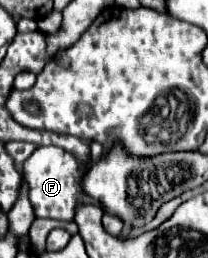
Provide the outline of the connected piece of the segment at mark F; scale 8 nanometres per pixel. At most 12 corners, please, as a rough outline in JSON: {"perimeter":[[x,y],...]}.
{"perimeter":[[37,147],[23,175],[37,217],[71,221],[79,187],[77,159]]}

